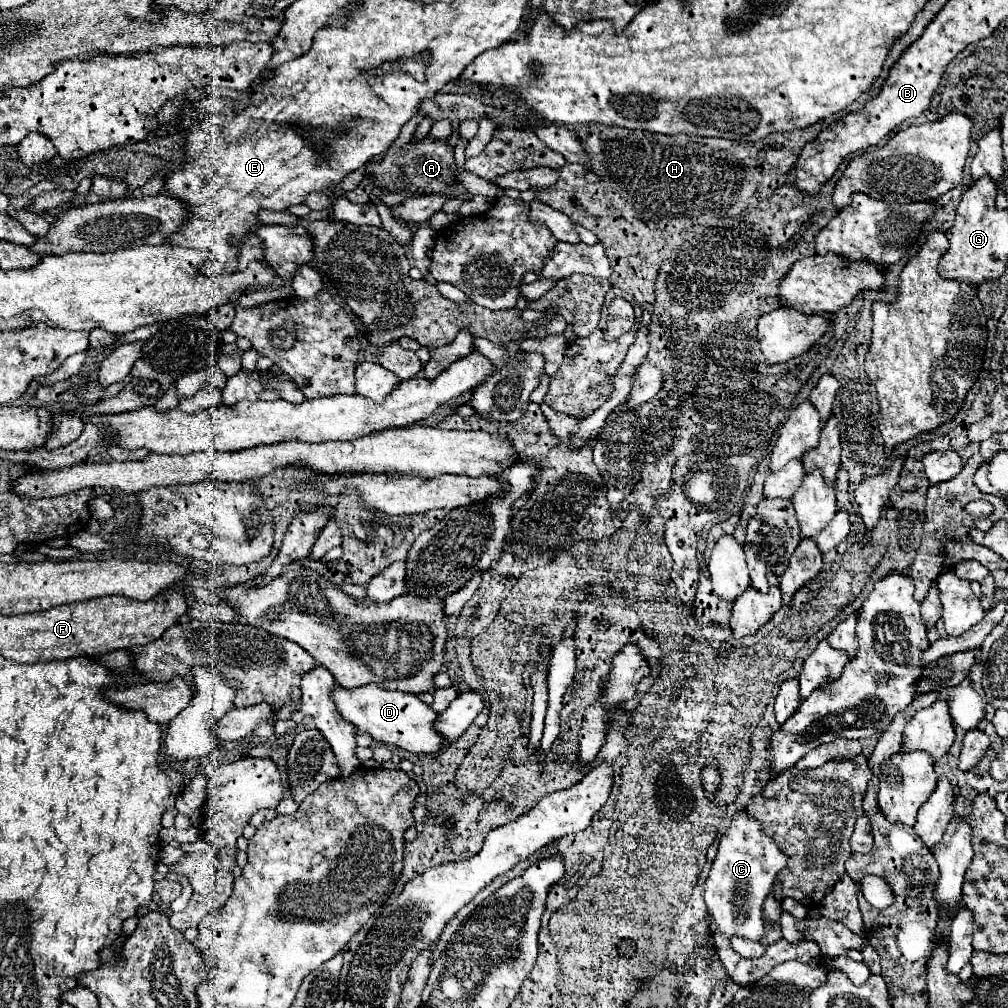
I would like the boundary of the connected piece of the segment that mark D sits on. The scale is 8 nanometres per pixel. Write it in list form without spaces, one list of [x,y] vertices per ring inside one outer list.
[[[366,684],[352,690],[336,686],[332,690],[332,700],[344,720],[352,722],[358,730],[368,732],[374,740],[382,744],[398,746],[416,754],[420,752],[430,754],[440,750],[440,736],[436,734],[436,730],[432,730],[436,712],[428,704],[424,704],[418,696],[404,692],[386,692],[380,690],[380,686],[376,684]]]

